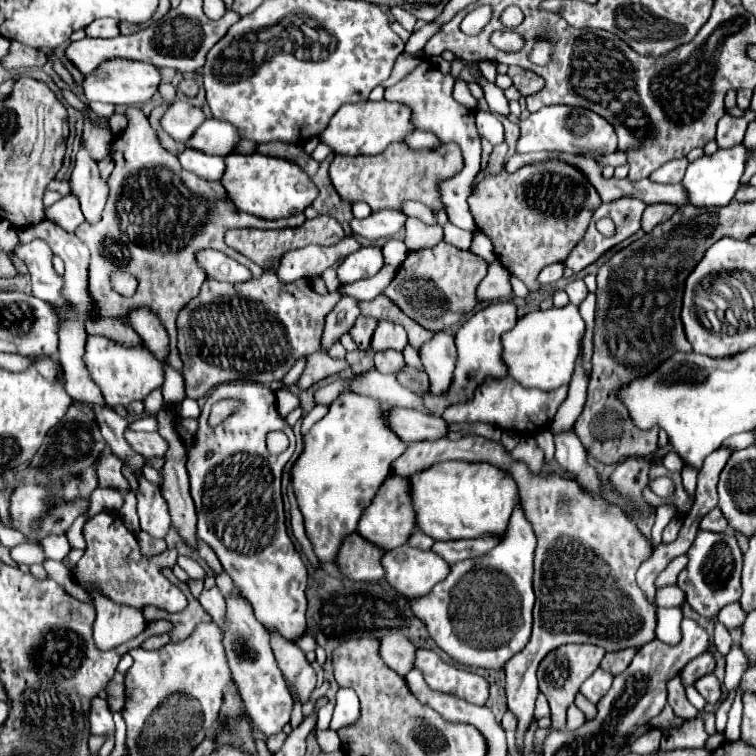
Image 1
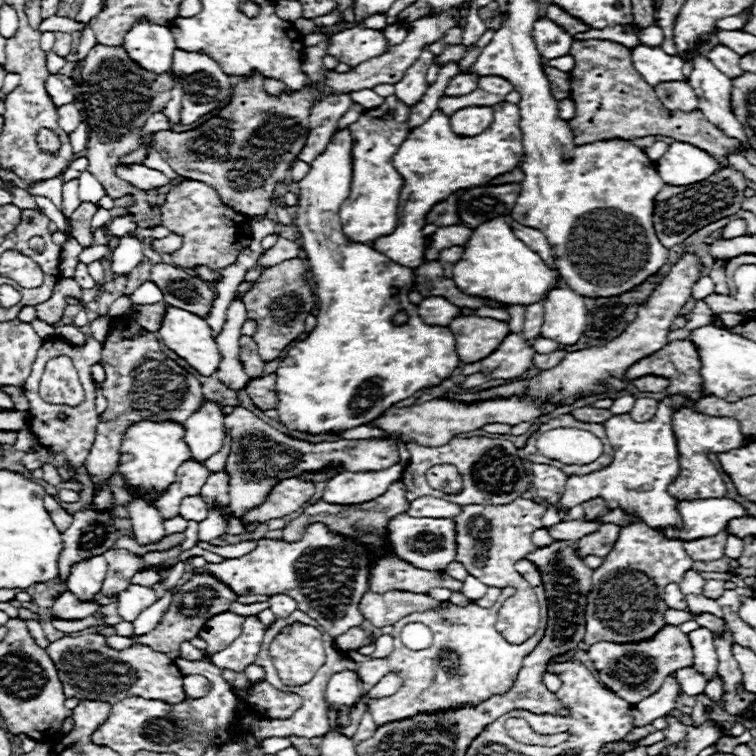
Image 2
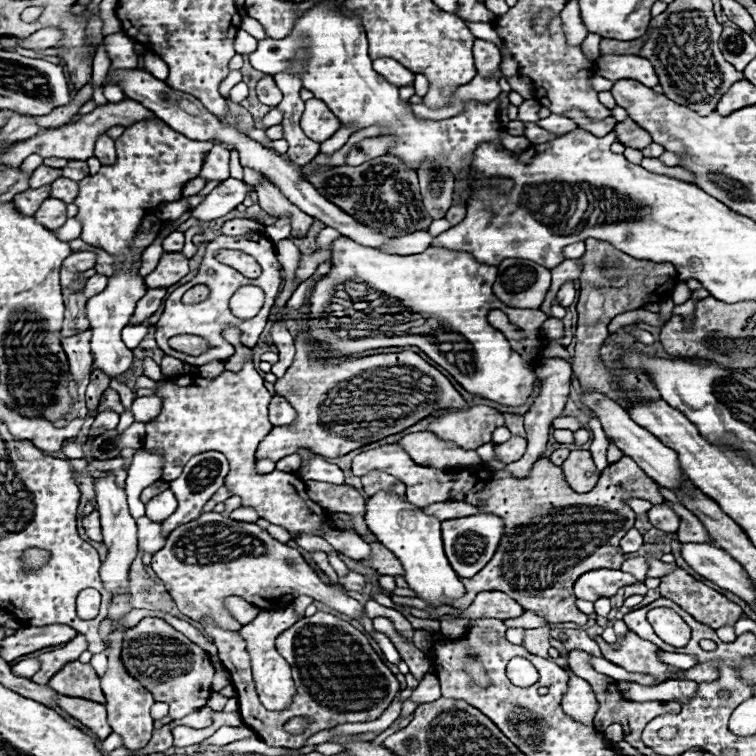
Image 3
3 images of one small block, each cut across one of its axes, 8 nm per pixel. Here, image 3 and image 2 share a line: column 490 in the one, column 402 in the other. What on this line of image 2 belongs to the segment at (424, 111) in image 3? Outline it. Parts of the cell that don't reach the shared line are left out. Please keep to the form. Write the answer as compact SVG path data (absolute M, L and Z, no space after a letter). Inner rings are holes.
M426 44L422 48L420 58L406 70L404 78L394 86L396 88L396 96L408 104L414 106L422 100L422 94L426 92L426 70L430 68L430 64L434 62L434 54L430 52L430 44Z

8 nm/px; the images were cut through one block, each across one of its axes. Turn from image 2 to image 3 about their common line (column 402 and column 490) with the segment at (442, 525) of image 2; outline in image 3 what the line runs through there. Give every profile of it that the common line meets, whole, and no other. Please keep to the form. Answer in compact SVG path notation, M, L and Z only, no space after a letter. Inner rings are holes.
M474 514L464 518L452 518L442 522L442 538L444 538L444 552L450 560L450 566L456 570L460 578L470 578L480 572L490 558L494 556L500 538L504 536L504 524L500 516L494 514Z

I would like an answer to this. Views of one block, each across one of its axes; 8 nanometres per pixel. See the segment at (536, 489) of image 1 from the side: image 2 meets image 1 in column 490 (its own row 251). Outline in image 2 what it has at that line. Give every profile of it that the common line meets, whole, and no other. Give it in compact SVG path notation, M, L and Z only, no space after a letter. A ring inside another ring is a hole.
M452 246L452 248L446 248L440 252L438 256L438 262L442 262L442 268L444 268L444 276L452 276L452 268L458 260L462 260L462 254L464 254L464 248L462 246Z

